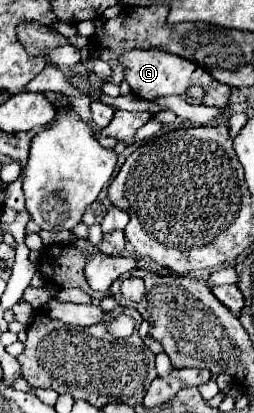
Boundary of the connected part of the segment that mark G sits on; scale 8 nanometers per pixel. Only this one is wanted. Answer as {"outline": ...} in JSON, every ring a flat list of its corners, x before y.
{"outline":[[128,50,120,56,120,64,124,66,124,80,128,82,128,86,132,88,132,92,138,98,152,100,152,98,174,96,174,94,182,96,190,86,200,86,206,90,206,96,188,98,188,104,204,104,204,106,218,106,218,108,224,108,228,104,230,86,220,84,204,68,200,68,180,56,174,56,174,54,168,54,162,50]]}

